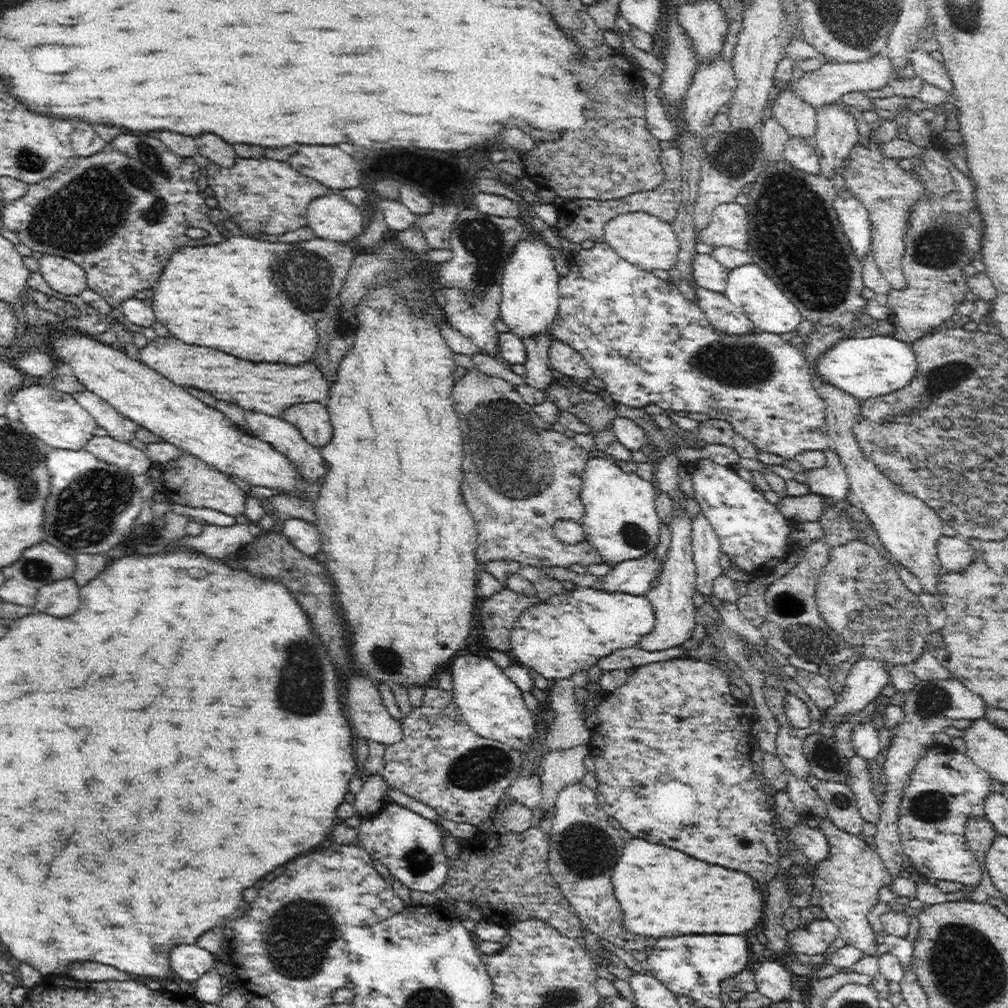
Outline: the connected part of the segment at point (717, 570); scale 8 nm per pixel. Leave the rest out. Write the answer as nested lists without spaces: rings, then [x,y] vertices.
[[[701,513],[692,524],[690,546],[695,584],[697,591],[703,596],[712,596],[714,582],[724,572],[720,565],[721,542]]]

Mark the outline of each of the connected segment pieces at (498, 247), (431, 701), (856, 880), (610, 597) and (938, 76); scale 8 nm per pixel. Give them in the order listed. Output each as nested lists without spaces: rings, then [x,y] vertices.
[[[476,206],[460,207],[448,243],[452,260],[438,264],[436,278],[443,292],[446,320],[474,344],[496,353],[494,322],[499,319],[501,284],[506,262],[512,260],[518,242],[526,235],[526,227],[517,217],[503,217],[482,212]]]
[[[439,687],[424,688],[421,706],[414,707],[402,720],[402,740],[398,744],[384,745],[384,756],[380,775],[390,790],[400,790],[406,796],[428,804],[438,816],[452,822],[464,822],[477,826],[482,824],[496,804],[506,794],[521,770],[518,751],[498,740],[478,736],[463,719],[451,691]]]
[[[829,818],[819,826],[819,829],[829,840],[829,855],[819,863],[814,875],[814,886],[821,892],[821,908],[839,929],[839,937],[846,945],[858,948],[865,956],[877,957],[880,939],[866,916],[879,902],[878,892],[882,888],[892,888],[894,876],[890,874],[879,852],[869,845],[867,839],[842,832]]]
[[[568,586],[564,594],[527,608],[520,615],[511,634],[512,650],[527,668],[539,672],[546,679],[570,678],[577,670],[588,671],[592,664],[610,654],[612,650],[634,646],[642,634],[652,630],[654,620],[653,606],[644,595],[607,594],[592,588],[582,590]]]
[[[917,47],[909,55],[909,64],[912,66],[915,76],[922,78],[923,82],[932,83],[934,86],[942,88],[948,95],[952,93],[950,79],[942,67],[942,62],[932,58],[930,53]]]

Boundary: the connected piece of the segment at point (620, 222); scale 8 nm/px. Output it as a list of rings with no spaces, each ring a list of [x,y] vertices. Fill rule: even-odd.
[[[643,210],[620,212],[606,221],[603,228],[604,242],[608,243],[622,258],[640,268],[650,271],[668,271],[678,262],[679,240],[672,225],[667,220]]]

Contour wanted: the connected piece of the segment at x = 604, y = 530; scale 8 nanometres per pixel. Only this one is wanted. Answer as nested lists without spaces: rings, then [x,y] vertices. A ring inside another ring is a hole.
[[[589,460],[581,494],[586,510],[583,532],[610,565],[641,559],[660,544],[662,522],[657,512],[659,493],[654,481],[648,482],[634,472],[624,472],[610,460]]]

